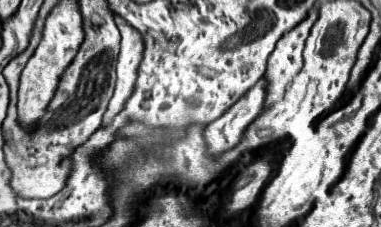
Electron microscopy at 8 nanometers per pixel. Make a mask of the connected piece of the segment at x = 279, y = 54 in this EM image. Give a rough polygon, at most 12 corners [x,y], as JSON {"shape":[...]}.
{"shape":[[312,25],[290,29],[268,57],[266,103],[278,103],[302,69]]}

